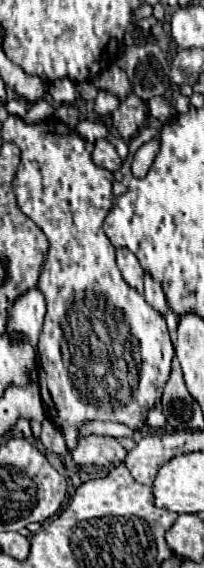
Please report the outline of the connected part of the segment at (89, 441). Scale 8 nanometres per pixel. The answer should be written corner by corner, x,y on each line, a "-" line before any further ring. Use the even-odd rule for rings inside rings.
87,435
79,439
77,449
71,451
71,457
81,467
89,467
89,465
111,467
125,459
125,449
115,437

